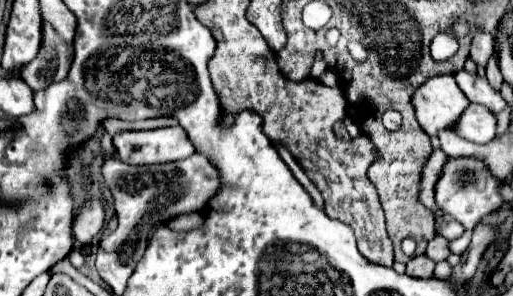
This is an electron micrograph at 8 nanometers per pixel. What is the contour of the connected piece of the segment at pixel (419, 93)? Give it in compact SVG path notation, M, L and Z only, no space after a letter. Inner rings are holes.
M451 74L433 76L421 84L411 96L417 120L427 134L437 134L441 128L449 128L461 110L469 104L465 94L461 94L455 78Z

